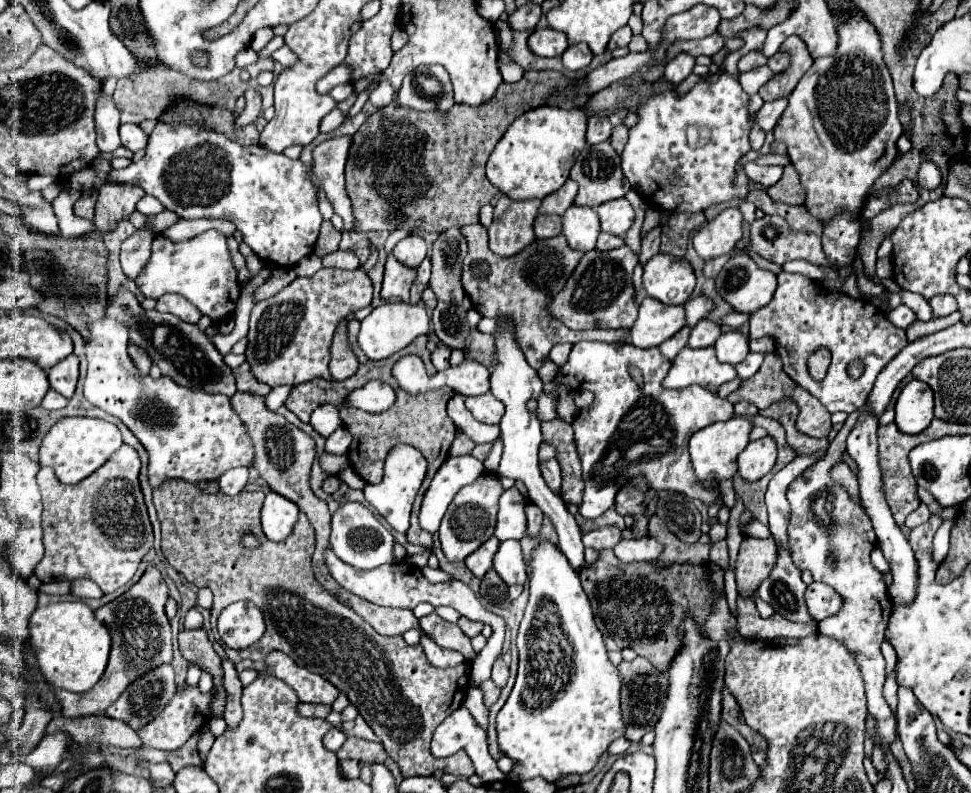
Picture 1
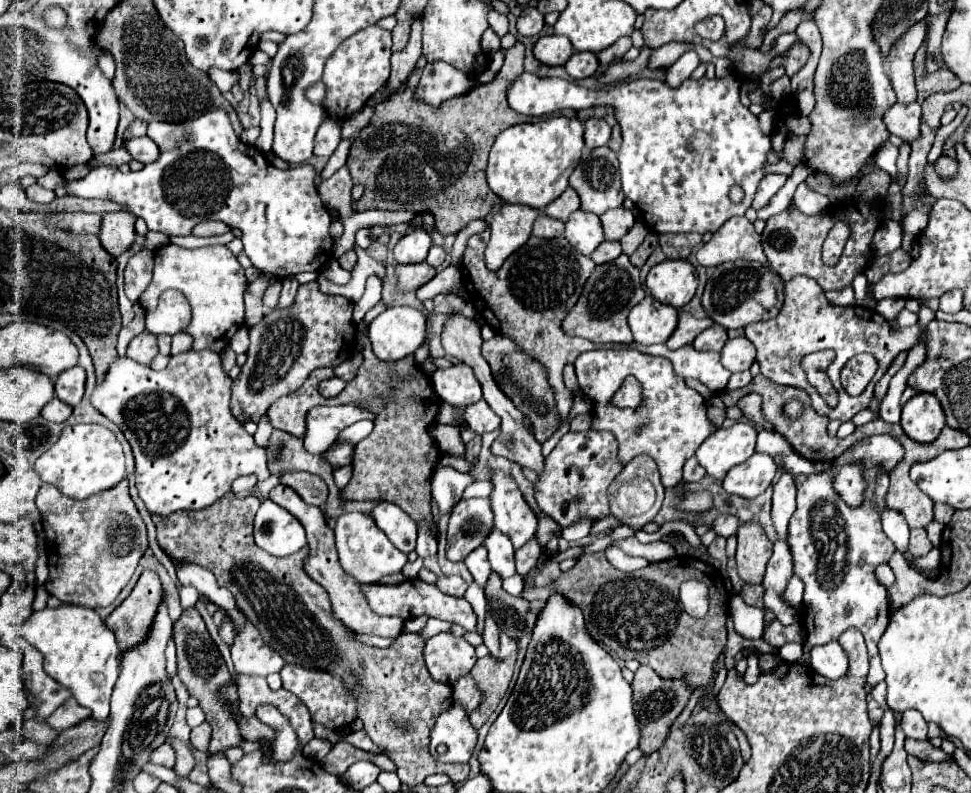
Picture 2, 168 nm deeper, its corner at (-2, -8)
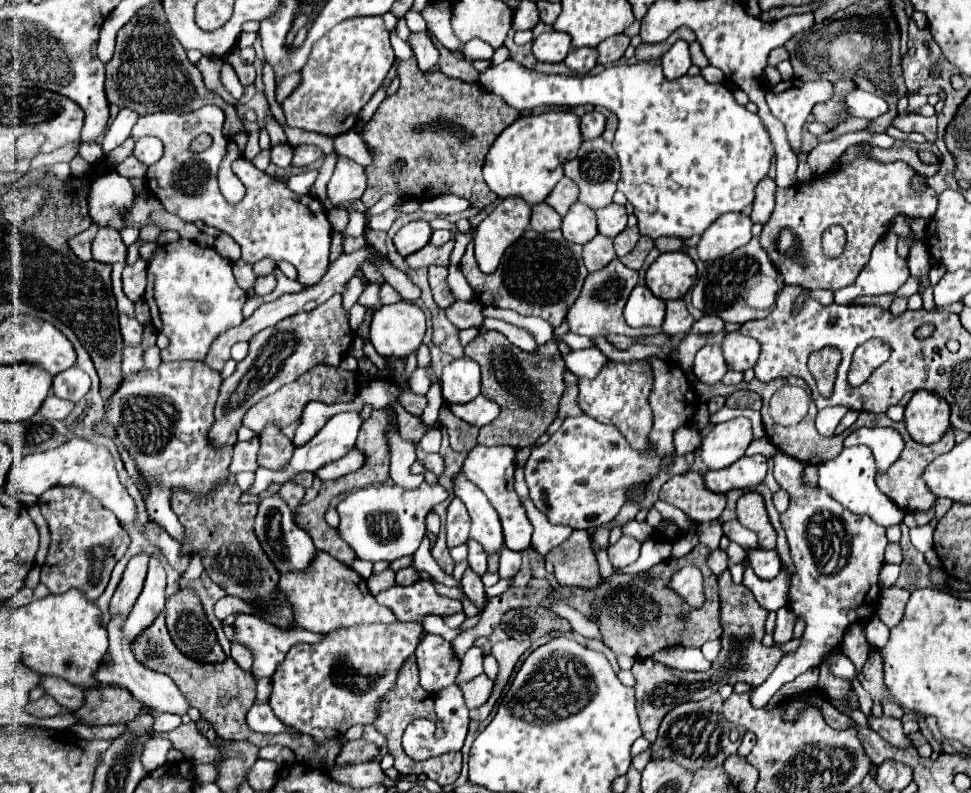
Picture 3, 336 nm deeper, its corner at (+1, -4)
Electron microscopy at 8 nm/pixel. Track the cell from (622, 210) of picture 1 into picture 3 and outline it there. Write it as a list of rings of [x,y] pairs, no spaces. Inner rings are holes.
[[[612,202],[610,206],[596,210],[596,218],[598,218],[598,232],[604,234],[604,236],[614,238],[626,228],[628,214],[626,214],[624,206]]]

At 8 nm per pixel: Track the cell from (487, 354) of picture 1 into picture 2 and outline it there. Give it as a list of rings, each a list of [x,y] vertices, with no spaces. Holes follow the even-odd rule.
[[[495,336],[495,338],[487,340],[487,342],[483,342],[483,358],[489,362],[493,378],[497,380],[499,388],[513,400],[513,404],[533,424],[535,440],[539,444],[543,444],[547,438],[551,438],[551,434],[555,434],[555,430],[559,428],[561,418],[559,418],[559,412],[557,412],[557,406],[555,406],[553,392],[547,386],[543,366],[537,360],[527,358],[523,352],[519,352],[515,342],[509,340],[507,336]]]

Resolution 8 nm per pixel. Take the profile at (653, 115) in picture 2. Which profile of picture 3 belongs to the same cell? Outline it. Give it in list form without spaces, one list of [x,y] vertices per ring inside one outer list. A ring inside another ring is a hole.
[[[504,60],[496,68],[488,68],[484,74],[480,74],[480,84],[490,84],[492,92],[502,96],[504,102],[516,110],[532,110],[536,106],[552,104],[594,104],[614,112],[618,116],[618,130],[612,146],[622,166],[618,190],[634,206],[640,236],[648,236],[652,240],[660,236],[674,236],[682,240],[700,236],[722,214],[740,212],[744,206],[752,204],[754,188],[768,174],[772,164],[774,146],[758,114],[752,114],[740,106],[728,88],[722,84],[708,84],[702,76],[686,74],[678,80],[666,80],[660,64],[618,64],[602,70],[596,76],[576,78],[540,74],[524,68],[514,60]]]

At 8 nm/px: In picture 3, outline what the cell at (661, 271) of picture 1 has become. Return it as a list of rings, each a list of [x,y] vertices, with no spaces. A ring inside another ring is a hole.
[[[678,250],[660,254],[646,272],[646,284],[662,300],[682,298],[696,280],[694,260]]]

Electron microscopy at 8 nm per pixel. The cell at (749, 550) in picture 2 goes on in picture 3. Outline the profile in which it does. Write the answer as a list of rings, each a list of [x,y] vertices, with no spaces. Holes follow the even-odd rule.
[[[754,490],[746,492],[738,500],[738,520],[742,526],[758,534],[760,548],[774,550],[776,548],[776,532],[768,520],[764,498]]]

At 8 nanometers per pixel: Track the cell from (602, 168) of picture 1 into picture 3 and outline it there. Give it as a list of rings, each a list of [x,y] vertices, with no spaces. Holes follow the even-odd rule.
[[[594,138],[594,140],[582,142],[578,156],[564,164],[564,174],[572,182],[578,184],[578,188],[580,188],[578,200],[588,204],[590,208],[598,210],[598,208],[604,208],[612,202],[612,196],[616,192],[616,182],[618,182],[618,176],[620,176],[620,164],[618,164],[618,158],[616,158],[612,144],[608,144],[604,138]]]

